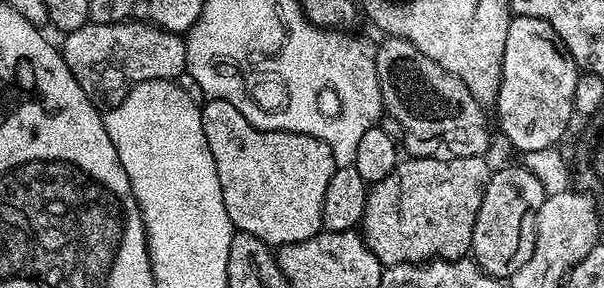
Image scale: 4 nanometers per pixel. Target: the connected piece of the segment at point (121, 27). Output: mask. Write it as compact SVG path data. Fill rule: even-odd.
M124 20L122 22L88 21L87 25L77 28L66 35L61 42L61 62L77 84L81 84L84 95L96 96L102 90L115 90L118 86L126 87L136 82L149 80L179 80L187 69L187 43L180 35L172 34L163 27L147 22Z

